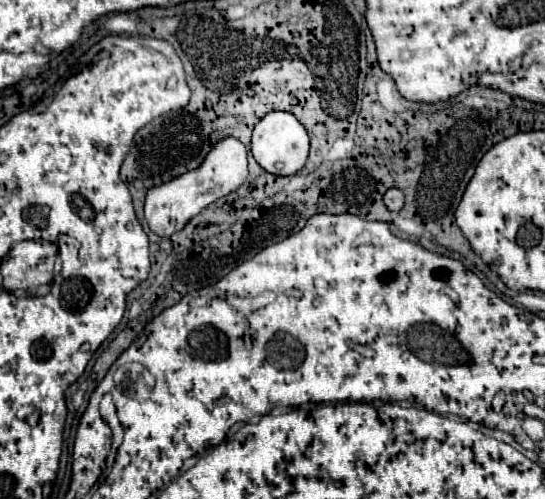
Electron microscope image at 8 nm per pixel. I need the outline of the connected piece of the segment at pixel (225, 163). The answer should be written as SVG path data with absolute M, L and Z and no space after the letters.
M221 139L215 143L205 163L197 167L197 171L187 171L169 183L161 183L161 187L153 187L145 197L145 219L153 233L159 237L171 237L175 231L181 231L195 215L199 215L207 205L217 199L233 193L247 179L247 147L239 139Z

